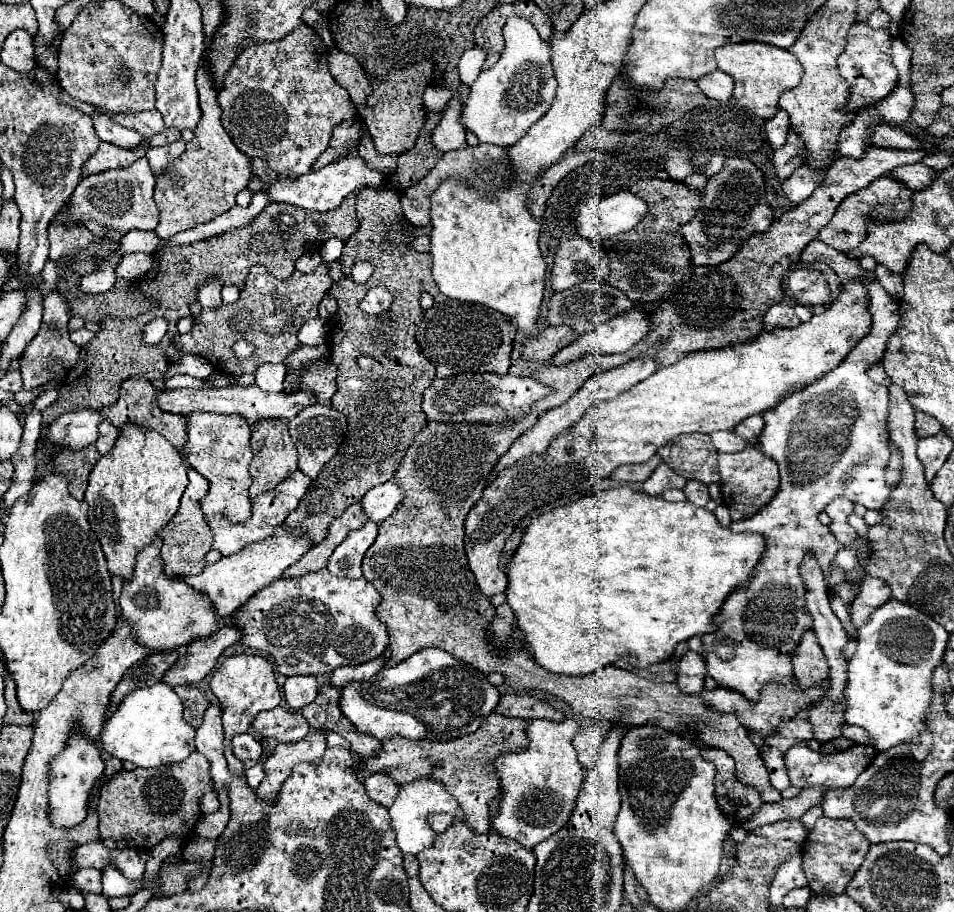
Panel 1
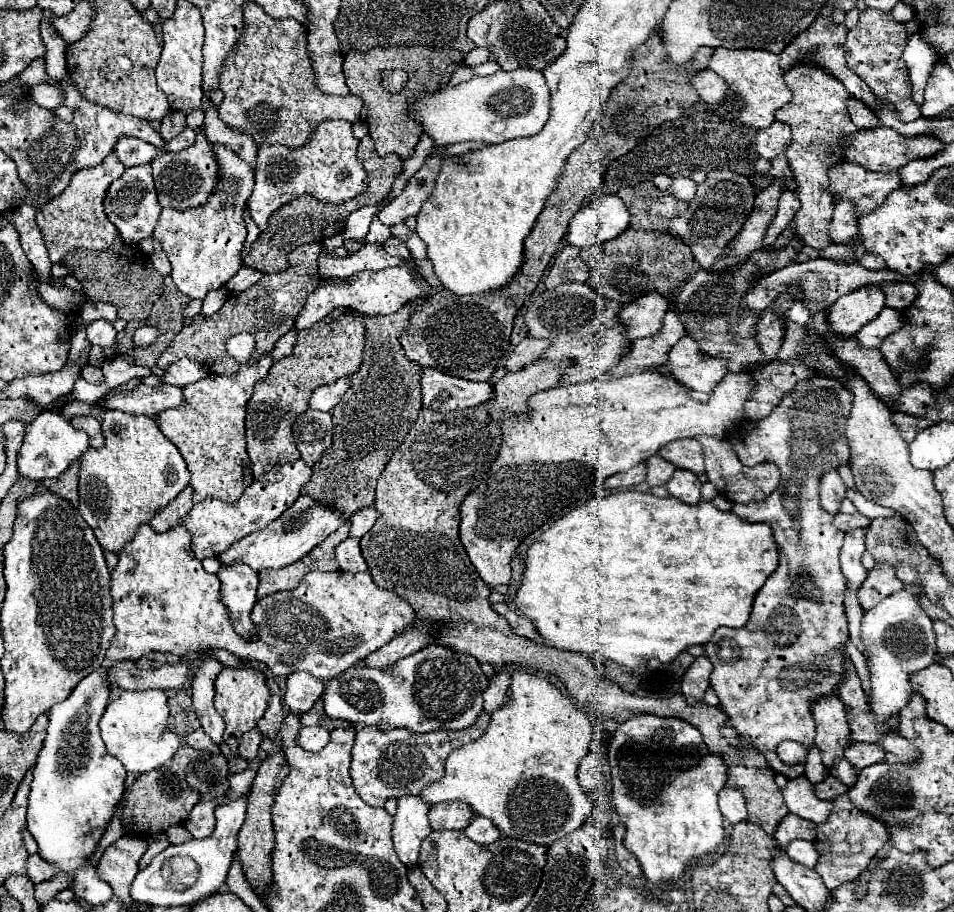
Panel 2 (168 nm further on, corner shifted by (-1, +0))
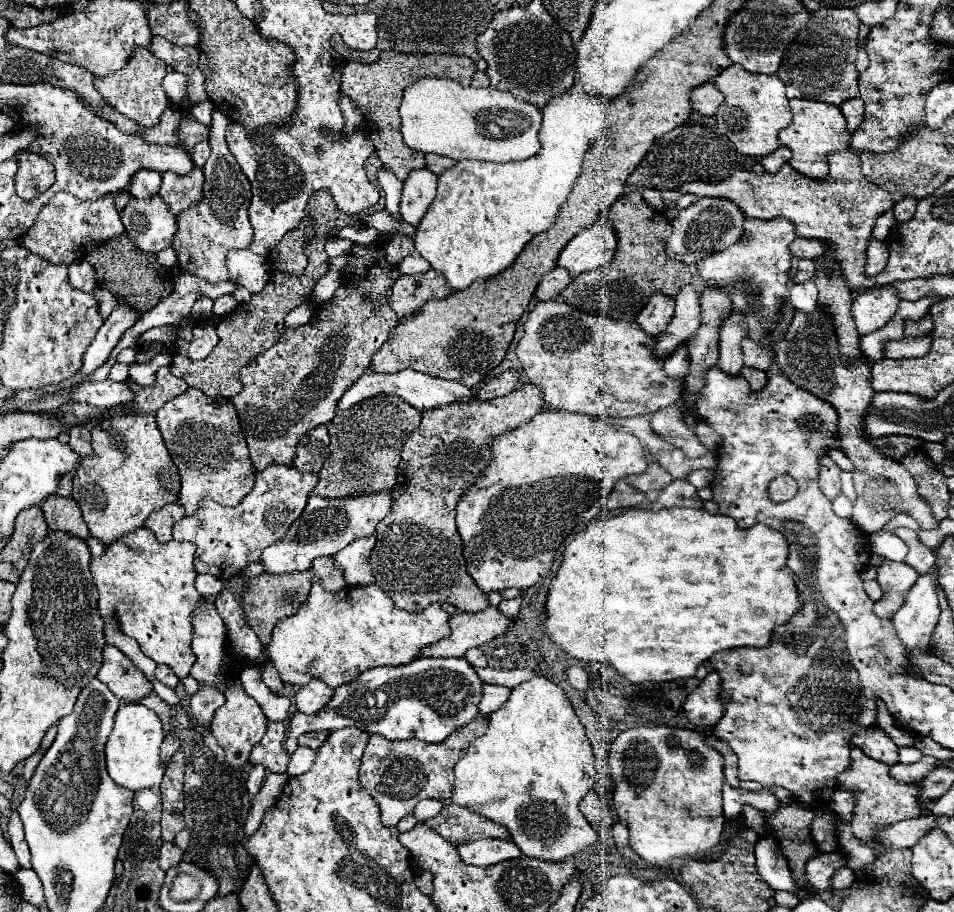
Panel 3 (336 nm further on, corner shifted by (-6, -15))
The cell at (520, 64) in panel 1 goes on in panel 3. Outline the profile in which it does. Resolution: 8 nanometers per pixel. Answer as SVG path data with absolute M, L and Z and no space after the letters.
M421 78L403 96L401 134L409 148L449 156L453 160L525 160L539 152L541 108L493 88L461 86L445 78Z

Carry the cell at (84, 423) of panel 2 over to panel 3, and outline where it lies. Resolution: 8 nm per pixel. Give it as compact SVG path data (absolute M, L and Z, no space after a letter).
M73 426L73 428L69 430L69 436L71 436L69 446L71 446L77 454L81 454L83 458L85 458L85 456L91 456L93 448L91 448L91 430L89 430L89 426Z

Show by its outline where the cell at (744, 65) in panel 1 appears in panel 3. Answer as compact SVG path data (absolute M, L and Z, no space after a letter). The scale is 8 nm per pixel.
M731 64L715 78L715 86L725 96L723 106L715 114L717 128L735 144L741 154L761 158L781 146L777 132L791 124L793 114L785 96L785 84L775 74L755 74L747 72L743 66Z

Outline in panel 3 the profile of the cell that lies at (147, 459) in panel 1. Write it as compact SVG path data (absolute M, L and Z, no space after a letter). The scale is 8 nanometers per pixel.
M127 414L103 420L91 428L95 456L81 460L73 476L73 498L79 504L87 528L101 544L111 544L127 532L145 526L151 512L177 502L181 478L173 464L161 432L151 414Z

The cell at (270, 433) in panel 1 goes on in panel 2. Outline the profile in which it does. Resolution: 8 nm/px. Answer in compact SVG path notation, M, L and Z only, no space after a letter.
M336 307L310 329L300 329L292 355L274 361L268 377L254 385L254 393L246 403L246 441L254 479L262 477L270 465L300 459L292 435L292 425L296 417L308 409L308 399L316 387L334 383L340 377L358 371L366 341L366 327L362 317L368 315L350 311L346 307Z

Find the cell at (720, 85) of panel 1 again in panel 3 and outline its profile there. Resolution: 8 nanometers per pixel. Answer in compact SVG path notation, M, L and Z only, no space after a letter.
M709 82L691 92L691 102L697 112L701 112L705 116L713 116L719 110L719 106L723 104L723 94Z

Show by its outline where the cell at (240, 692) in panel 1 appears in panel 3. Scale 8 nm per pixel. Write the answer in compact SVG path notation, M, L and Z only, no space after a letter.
M227 680L225 704L215 710L215 716L211 720L211 734L217 738L219 746L225 750L227 764L243 766L249 758L249 752L251 752L253 744L257 744L265 736L267 724L269 722L267 722L261 706L251 696L247 696L243 692L243 686L239 684L239 680Z

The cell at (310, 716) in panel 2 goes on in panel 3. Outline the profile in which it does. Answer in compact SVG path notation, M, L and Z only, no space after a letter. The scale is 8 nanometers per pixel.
M305 732L303 736L299 736L299 744L309 748L321 748L325 740L327 740L327 732Z

